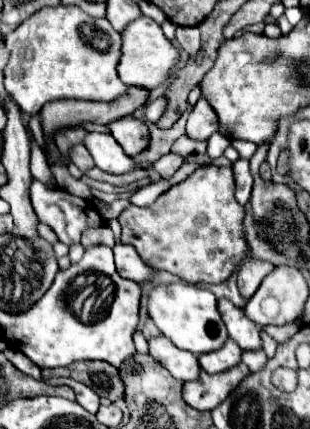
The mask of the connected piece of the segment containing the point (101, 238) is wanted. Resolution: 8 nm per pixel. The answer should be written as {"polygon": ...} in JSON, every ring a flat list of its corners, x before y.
{"polygon":[[102,226,102,228,88,228,86,232,82,232,82,246,90,248,96,244,106,244,106,246,114,246,114,238,112,238,112,230,110,226]]}

